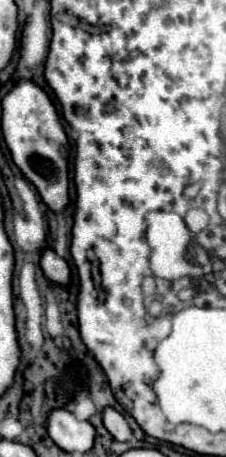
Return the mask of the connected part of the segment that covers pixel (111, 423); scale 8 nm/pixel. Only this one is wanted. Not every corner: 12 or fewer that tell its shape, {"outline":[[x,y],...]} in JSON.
{"outline":[[105,407],[101,419],[117,441],[133,435],[123,415]]}

